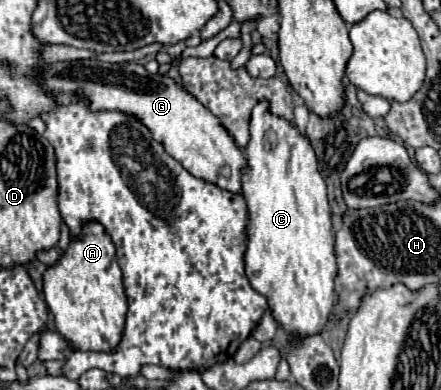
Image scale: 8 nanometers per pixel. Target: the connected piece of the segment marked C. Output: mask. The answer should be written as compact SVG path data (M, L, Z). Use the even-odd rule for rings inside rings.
M260 101L252 109L250 141L244 149L246 167L242 175L242 195L246 199L248 223L246 223L246 275L250 285L268 299L274 319L292 337L306 337L322 333L334 307L336 291L336 257L334 257L334 233L330 223L330 205L326 199L326 183L318 171L318 159L314 155L310 139L298 131L298 127L274 115L266 101Z

